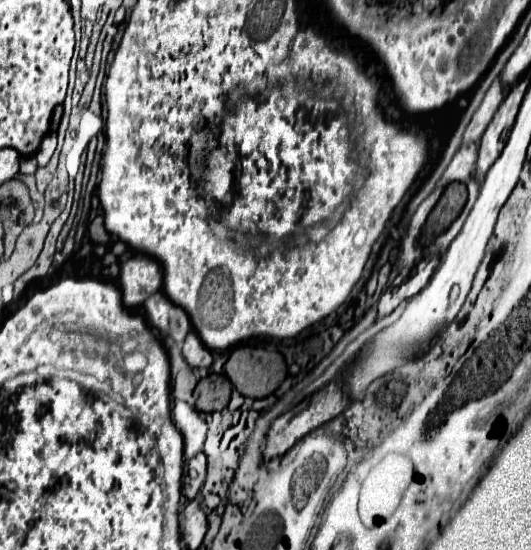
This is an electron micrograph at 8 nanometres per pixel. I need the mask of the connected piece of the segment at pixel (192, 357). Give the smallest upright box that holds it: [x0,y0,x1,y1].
[182,333,214,367]

